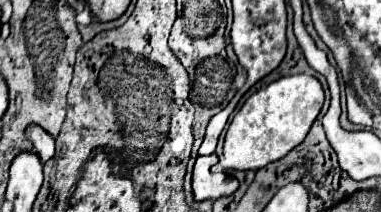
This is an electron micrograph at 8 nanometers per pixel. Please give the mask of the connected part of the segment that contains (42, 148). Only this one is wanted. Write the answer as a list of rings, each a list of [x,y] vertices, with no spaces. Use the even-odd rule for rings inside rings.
[[[29,126],[29,130],[25,134],[29,134],[29,140],[33,142],[41,162],[47,162],[49,158],[53,158],[53,154],[55,154],[55,140],[53,140],[53,136],[47,130],[43,130],[41,126]]]

